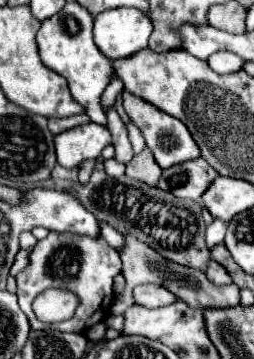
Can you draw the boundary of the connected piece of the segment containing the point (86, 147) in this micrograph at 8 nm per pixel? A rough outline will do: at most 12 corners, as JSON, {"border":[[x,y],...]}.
{"border":[[94,122],[54,136],[58,164],[72,170],[110,144]]}

